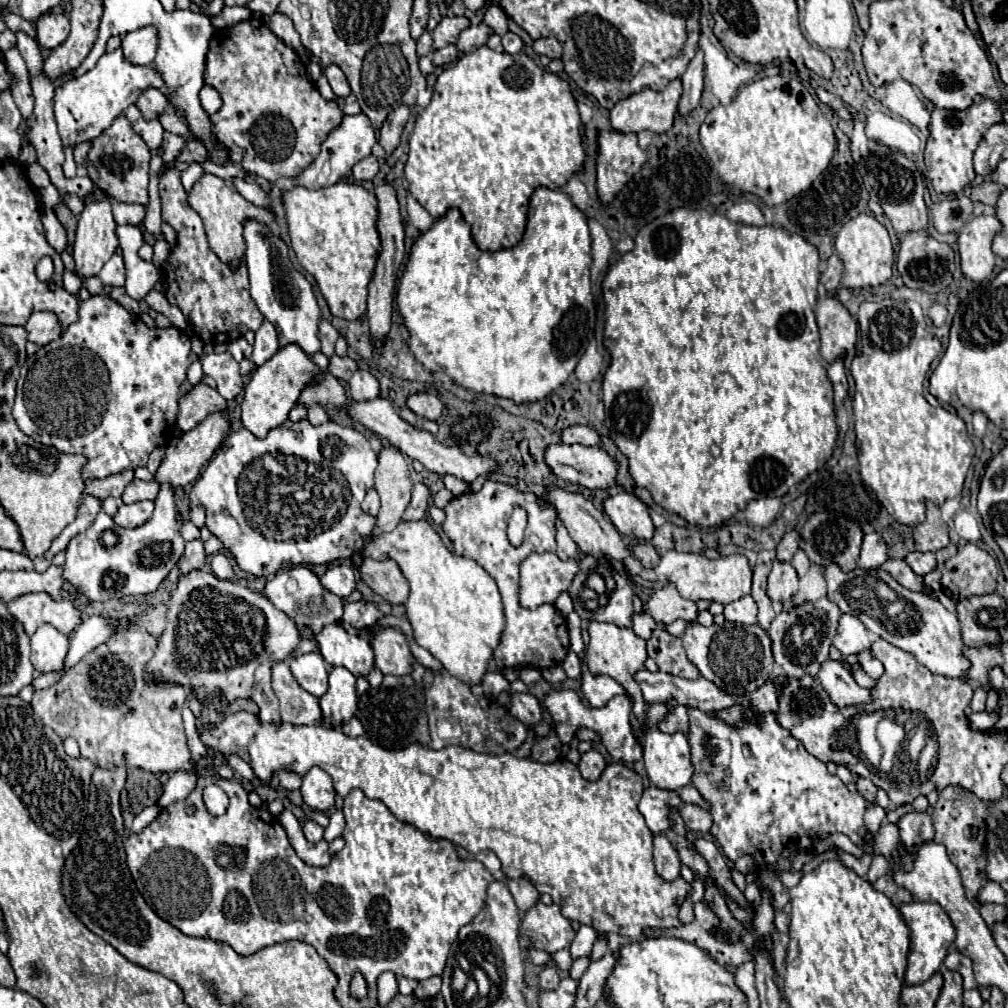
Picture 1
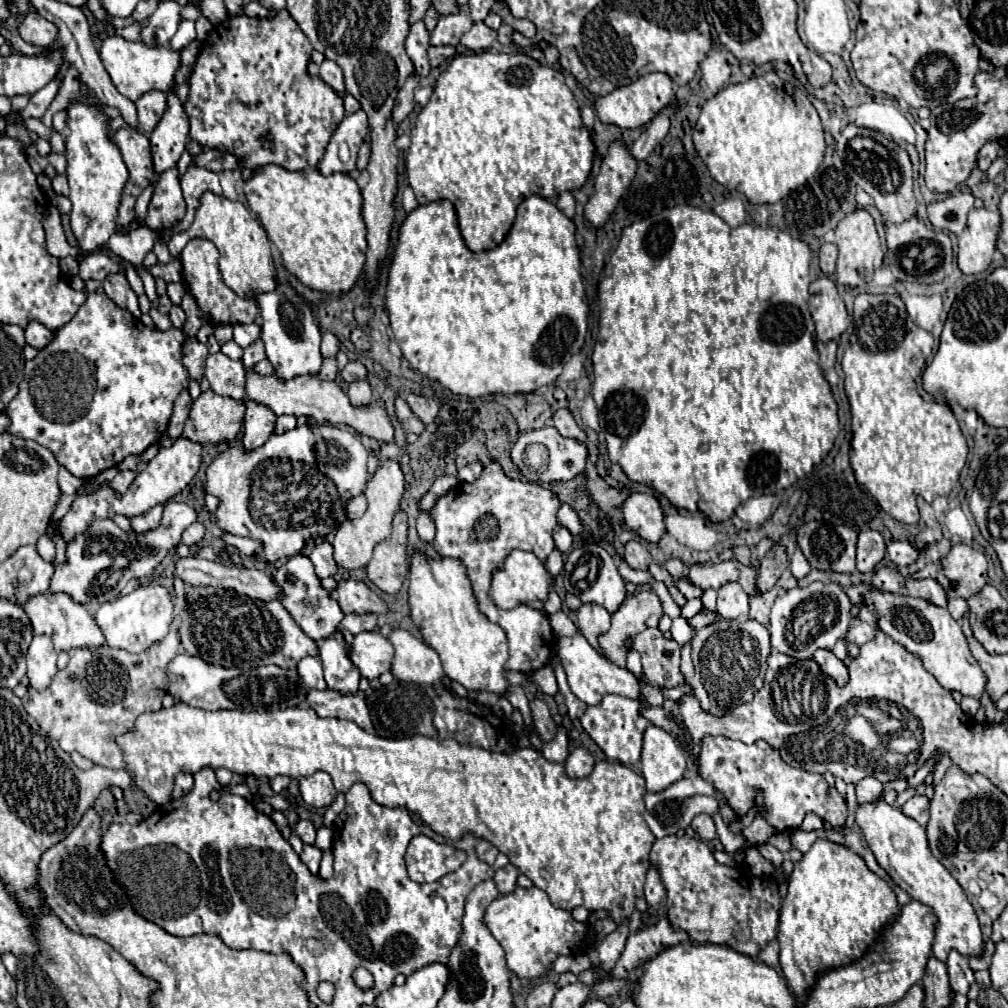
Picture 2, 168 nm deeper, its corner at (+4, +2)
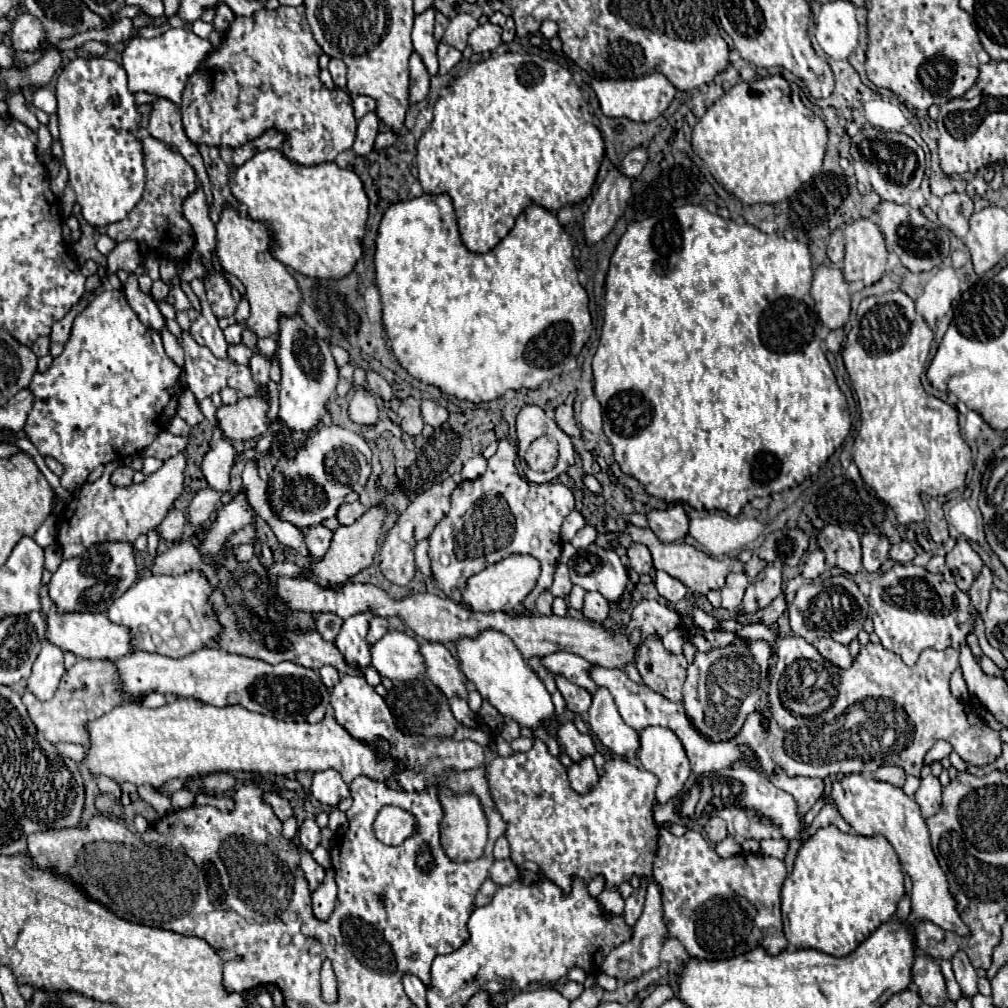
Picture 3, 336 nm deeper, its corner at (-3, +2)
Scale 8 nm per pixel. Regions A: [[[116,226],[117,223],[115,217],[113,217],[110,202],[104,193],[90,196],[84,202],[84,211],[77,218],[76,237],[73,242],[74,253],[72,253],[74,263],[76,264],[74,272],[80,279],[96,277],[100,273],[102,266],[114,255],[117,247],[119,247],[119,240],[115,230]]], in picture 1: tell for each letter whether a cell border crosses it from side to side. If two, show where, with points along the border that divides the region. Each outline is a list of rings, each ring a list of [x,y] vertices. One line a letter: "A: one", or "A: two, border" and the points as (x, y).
A: one

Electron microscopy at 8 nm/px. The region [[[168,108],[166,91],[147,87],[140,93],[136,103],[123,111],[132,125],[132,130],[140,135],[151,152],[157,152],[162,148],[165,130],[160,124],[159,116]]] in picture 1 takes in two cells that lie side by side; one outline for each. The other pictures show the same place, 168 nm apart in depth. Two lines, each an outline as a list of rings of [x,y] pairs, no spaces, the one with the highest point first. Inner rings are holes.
[[[147,87],[136,100],[136,108],[146,120],[156,120],[160,114],[169,108],[166,91]]]
[[[135,104],[129,106],[123,111],[123,114],[130,121],[132,130],[140,135],[141,140],[144,140],[151,152],[157,152],[162,148],[165,130],[162,128],[159,118],[156,120],[144,119]]]

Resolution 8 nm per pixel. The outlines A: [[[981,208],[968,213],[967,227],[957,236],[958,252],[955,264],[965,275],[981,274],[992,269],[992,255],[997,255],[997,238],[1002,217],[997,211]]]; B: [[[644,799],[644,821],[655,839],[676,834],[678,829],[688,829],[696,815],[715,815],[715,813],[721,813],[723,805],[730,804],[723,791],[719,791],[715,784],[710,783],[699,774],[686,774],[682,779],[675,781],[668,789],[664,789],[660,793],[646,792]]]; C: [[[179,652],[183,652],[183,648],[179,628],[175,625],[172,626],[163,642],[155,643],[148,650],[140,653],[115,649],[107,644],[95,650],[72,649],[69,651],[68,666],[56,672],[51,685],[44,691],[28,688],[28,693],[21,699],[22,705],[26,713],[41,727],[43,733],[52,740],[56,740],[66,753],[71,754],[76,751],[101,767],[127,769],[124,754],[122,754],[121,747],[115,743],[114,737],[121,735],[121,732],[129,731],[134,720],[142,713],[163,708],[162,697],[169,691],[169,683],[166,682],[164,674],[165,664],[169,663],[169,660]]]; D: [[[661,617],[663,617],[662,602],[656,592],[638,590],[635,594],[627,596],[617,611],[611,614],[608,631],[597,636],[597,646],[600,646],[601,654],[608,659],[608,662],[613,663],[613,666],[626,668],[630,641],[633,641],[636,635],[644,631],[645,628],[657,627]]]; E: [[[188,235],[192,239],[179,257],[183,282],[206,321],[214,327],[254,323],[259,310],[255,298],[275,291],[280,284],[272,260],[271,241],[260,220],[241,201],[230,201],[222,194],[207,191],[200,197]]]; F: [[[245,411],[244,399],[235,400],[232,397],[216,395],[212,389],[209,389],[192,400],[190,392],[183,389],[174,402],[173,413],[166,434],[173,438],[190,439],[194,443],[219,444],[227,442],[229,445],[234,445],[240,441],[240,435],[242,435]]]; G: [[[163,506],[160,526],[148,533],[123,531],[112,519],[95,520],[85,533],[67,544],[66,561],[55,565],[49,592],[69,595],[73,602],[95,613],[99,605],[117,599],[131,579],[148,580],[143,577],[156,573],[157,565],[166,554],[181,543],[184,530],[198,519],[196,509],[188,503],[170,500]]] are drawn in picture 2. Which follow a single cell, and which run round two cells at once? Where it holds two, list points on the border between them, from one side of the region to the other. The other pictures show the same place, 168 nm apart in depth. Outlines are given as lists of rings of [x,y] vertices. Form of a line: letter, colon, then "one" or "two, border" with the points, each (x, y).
A: one
B: one
C: one
D: one
E: two, border (192, 239), (209, 240), (218, 252), (222, 279), (239, 296), (254, 299)
F: two, border (193, 400), (186, 418), (179, 436)
G: one

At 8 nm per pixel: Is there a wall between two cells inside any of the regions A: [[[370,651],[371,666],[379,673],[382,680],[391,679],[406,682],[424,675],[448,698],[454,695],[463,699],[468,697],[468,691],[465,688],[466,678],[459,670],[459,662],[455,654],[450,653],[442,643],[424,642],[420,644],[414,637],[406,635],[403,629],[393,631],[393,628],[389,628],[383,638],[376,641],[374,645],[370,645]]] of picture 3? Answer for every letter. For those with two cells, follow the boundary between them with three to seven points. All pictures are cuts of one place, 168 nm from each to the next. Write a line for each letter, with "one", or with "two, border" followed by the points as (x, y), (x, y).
A: two, border (420, 644), (418, 650), (425, 666), (423, 674)

